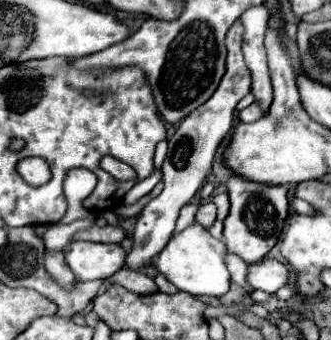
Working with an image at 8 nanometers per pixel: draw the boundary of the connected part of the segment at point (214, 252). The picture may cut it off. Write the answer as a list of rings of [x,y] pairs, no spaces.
[[[189,226],[181,234],[173,234],[161,254],[155,256],[153,266],[157,272],[165,274],[169,282],[173,282],[179,290],[189,292],[193,296],[223,296],[229,292],[231,276],[225,266],[225,242],[213,238],[201,226]]]

